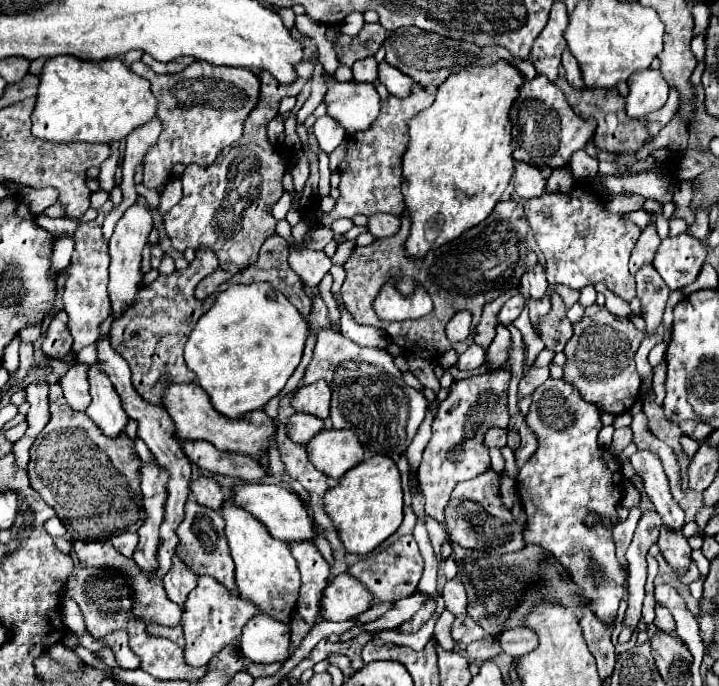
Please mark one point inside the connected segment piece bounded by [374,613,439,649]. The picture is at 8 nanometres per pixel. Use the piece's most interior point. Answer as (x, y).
(414, 640)

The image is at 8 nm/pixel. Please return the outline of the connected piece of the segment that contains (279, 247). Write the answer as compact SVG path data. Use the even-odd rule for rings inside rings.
M279 235L269 237L261 245L257 263L237 273L233 277L233 283L269 283L277 291L281 291L303 317L307 317L311 313L311 299L305 295L299 275L289 267L287 253L289 247L285 239L281 239Z

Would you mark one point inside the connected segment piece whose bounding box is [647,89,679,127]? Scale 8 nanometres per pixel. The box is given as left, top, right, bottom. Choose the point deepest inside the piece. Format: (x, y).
(663, 115)

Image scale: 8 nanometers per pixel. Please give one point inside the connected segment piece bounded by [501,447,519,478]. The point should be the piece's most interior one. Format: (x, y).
(512, 470)

